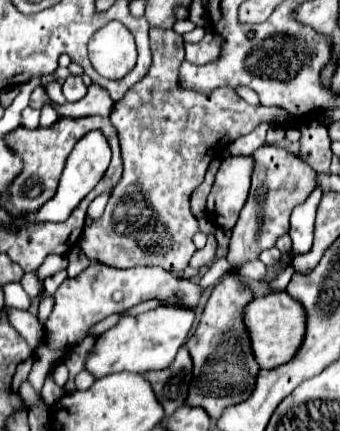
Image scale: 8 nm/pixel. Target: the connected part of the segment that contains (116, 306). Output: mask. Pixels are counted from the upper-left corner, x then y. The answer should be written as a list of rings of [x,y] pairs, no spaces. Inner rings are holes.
[[[91,262],[79,276],[75,278],[67,278],[55,292],[55,306],[53,312],[49,316],[47,328],[45,328],[45,342],[35,350],[33,354],[33,368],[29,372],[29,382],[31,386],[41,392],[45,376],[47,376],[47,350],[51,350],[53,354],[57,354],[57,358],[61,360],[63,354],[67,352],[69,346],[79,344],[87,330],[97,324],[99,320],[111,316],[111,314],[119,314],[139,302],[147,302],[147,300],[159,300],[161,304],[171,304],[171,306],[185,306],[185,308],[197,308],[199,300],[201,300],[203,288],[183,276],[177,276],[165,268],[149,268],[149,266],[135,266],[129,270],[119,270],[119,268],[111,268],[99,262]]]

